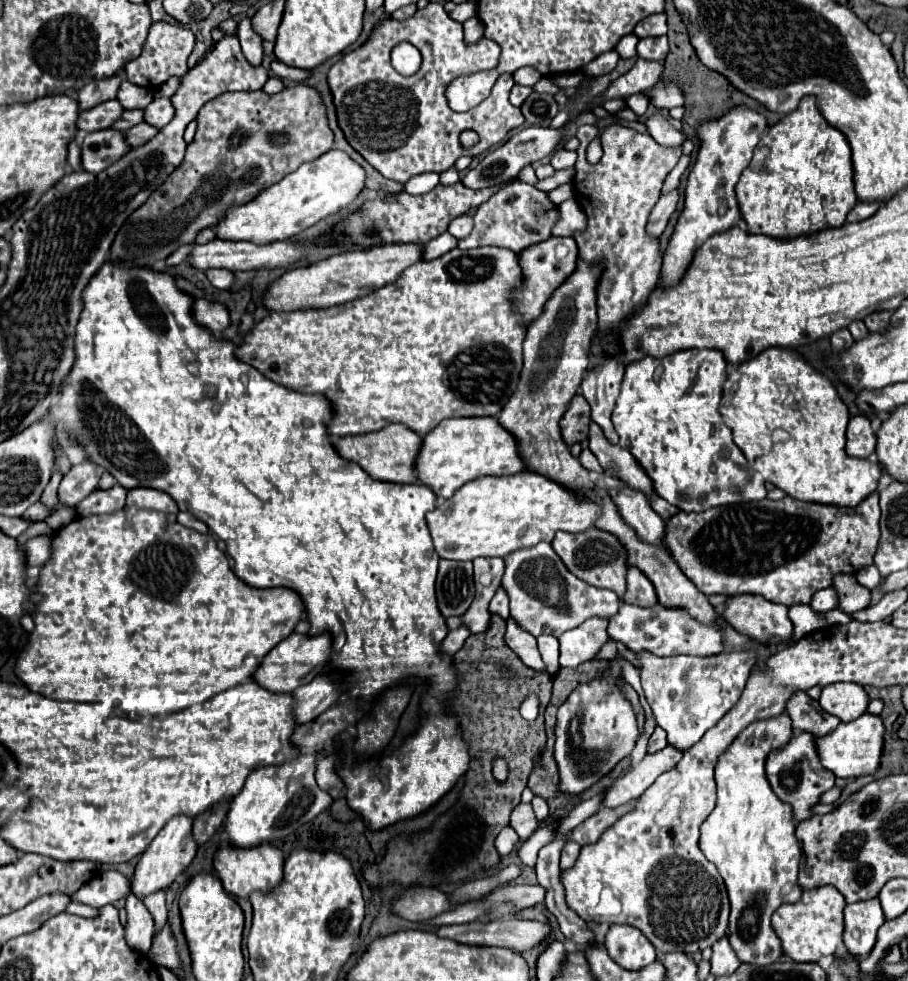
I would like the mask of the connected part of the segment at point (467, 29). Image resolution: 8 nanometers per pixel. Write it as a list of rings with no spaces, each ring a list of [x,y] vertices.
[[[470,18],[464,22],[464,42],[474,44],[482,36],[484,36],[484,30],[482,30],[482,22],[478,18]]]

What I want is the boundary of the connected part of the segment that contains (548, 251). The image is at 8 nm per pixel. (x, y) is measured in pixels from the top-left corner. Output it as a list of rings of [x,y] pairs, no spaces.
[[[552,236],[546,242],[540,242],[540,244],[530,246],[528,250],[522,250],[520,264],[522,264],[522,276],[526,282],[516,294],[516,306],[522,312],[526,322],[532,322],[534,318],[538,318],[538,314],[542,312],[542,306],[550,298],[550,294],[562,284],[562,280],[568,278],[570,272],[574,272],[576,258],[578,258],[578,248],[572,238]]]

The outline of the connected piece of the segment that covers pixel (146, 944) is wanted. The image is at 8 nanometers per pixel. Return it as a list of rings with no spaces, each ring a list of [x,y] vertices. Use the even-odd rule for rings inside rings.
[[[134,894],[126,896],[126,925],[124,926],[124,938],[126,944],[130,944],[130,950],[146,954],[152,946],[154,938],[154,920],[142,900],[138,900]]]

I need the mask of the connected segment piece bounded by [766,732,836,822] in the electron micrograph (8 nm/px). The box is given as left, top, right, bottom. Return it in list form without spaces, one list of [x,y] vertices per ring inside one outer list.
[[[798,732],[788,740],[786,746],[770,752],[766,760],[766,776],[776,796],[792,806],[798,822],[810,816],[810,806],[814,806],[818,802],[818,796],[830,790],[836,780],[836,776],[830,774],[830,770],[822,768],[816,748],[816,736],[810,732]]]

